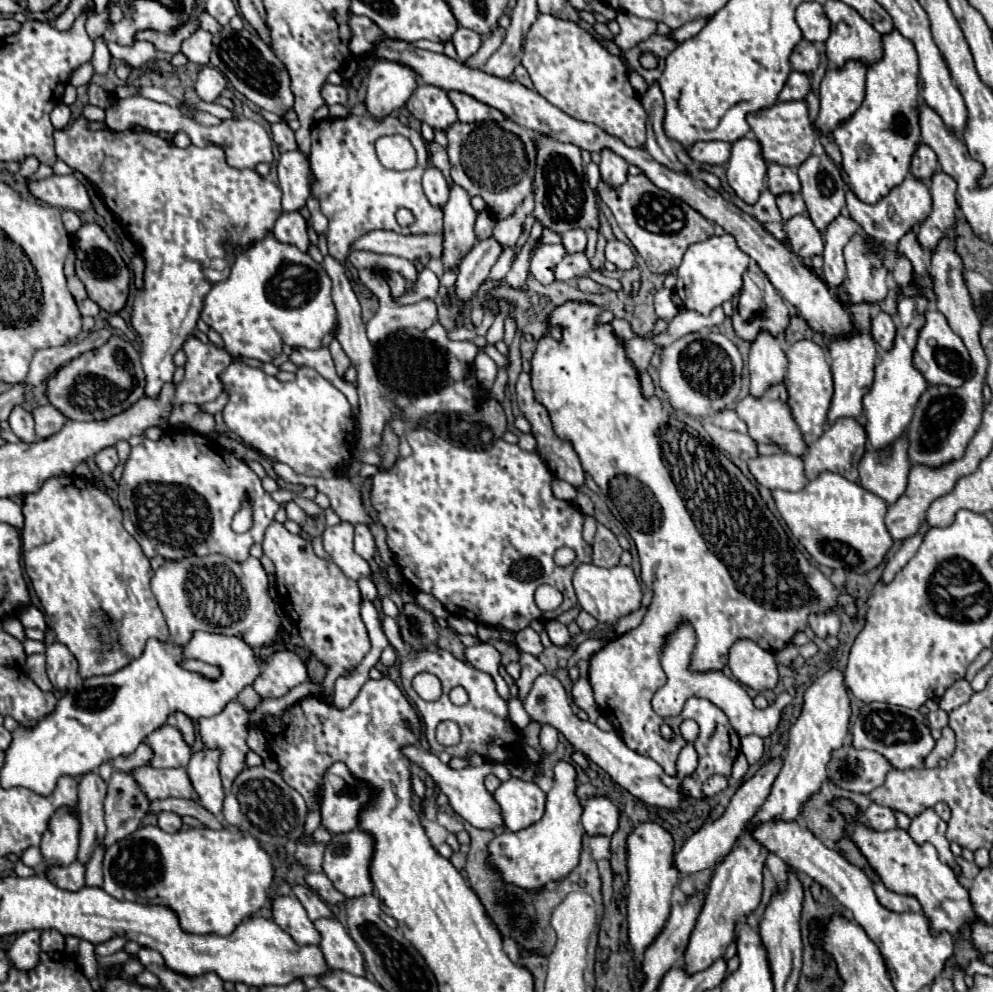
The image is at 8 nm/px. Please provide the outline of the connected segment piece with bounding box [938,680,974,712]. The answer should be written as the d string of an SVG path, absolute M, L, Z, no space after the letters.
M958 680L956 684L952 684L946 692L944 692L944 696L940 698L940 708L942 710L946 710L946 712L952 712L954 708L958 708L958 706L962 706L964 702L968 702L970 700L970 696L972 696L972 686L970 686L970 682L968 680Z

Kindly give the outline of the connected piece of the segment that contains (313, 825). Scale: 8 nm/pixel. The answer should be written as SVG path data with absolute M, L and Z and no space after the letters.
M320 808L316 810L310 810L307 814L305 825L304 825L304 835L311 835L320 825L321 816Z

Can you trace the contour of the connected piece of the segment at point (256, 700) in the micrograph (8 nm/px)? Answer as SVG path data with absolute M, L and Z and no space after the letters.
M252 686L244 688L236 700L240 700L240 704L244 704L244 708L248 708L248 714L254 714L254 710L262 704L262 696L258 696Z

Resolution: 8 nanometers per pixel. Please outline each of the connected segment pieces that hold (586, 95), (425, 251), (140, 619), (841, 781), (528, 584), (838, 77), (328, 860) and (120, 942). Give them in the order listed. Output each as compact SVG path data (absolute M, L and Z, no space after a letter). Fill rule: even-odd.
M538 14L526 34L522 66L528 70L534 90L568 116L596 124L620 140L646 141L646 112L628 82L626 68L578 22Z
M372 230L362 238L358 238L352 246L354 250L394 254L406 260L416 260L422 256L440 258L440 252L444 252L444 232L424 234L424 236L402 236L396 232Z
M76 474L56 476L48 478L38 492L24 496L22 512L26 520L22 528L26 574L32 580L56 640L68 646L78 660L82 678L112 674L138 658L148 638L166 640L170 636L164 614L150 590L150 580L154 576L150 560L144 556L140 544L124 530L120 506L106 492Z
M848 744L832 752L828 778L832 778L834 784L844 790L870 794L874 788L884 784L890 770L892 764L884 760L884 756L880 756L878 752L856 750Z
M416 428L412 434L408 432L406 440L412 448L412 454L404 460L396 460L396 464L390 470L372 476L372 504L374 504L374 508L378 510L378 516L380 516L378 522L386 528L386 534L388 534L386 542L388 542L392 554L394 554L394 560L396 560L402 576L412 586L416 586L418 590L434 594L450 614L466 616L470 620L476 620L478 624L486 624L486 626L494 626L494 628L506 628L510 632L518 632L518 630L530 626L532 620L546 622L546 620L552 620L552 618L560 616L562 612L570 610L576 604L576 594L574 594L574 588L572 588L572 572L580 564L588 564L592 560L592 546L582 538L582 514L580 514L580 510L572 502L566 502L566 500L560 500L560 498L554 496L554 492L552 492L552 474L548 472L548 466L538 456L538 452L524 452L524 450L518 448L518 444L508 444L502 438L496 440L492 450L474 452L474 450L466 450L466 448L456 448L450 442L442 440L440 436L436 436L434 432L424 430L424 428ZM562 546L568 546L576 552L576 560L568 568L556 566L554 558L552 558L554 552ZM540 584L550 584L550 586L554 586L562 592L564 602L560 604L558 610L544 612L544 614L542 614L542 610L538 610L538 606L534 604L534 592Z
M848 60L844 68L828 68L820 84L820 114L816 128L832 132L842 120L852 116L864 100L866 66Z
M360 828L350 830L346 834L334 834L330 844L326 846L326 852L324 852L322 872L330 878L334 888L338 892L342 892L346 898L366 896L368 892L374 892L374 886L372 886L372 880L370 880L370 874L368 874L368 864L370 864L370 858L372 858L372 850L374 850L372 836L366 834Z
M114 936L114 938L98 944L98 946L96 946L96 954L98 954L98 956L110 956L110 954L122 950L122 948L126 946L126 942L128 942L128 940L126 940L124 936Z

